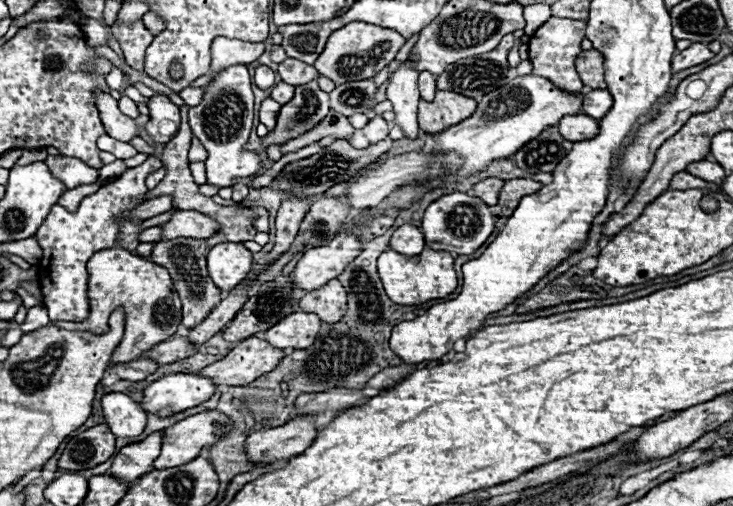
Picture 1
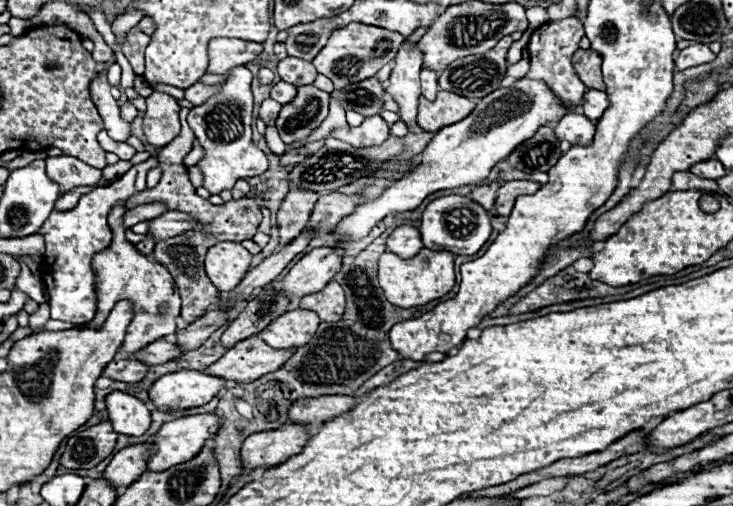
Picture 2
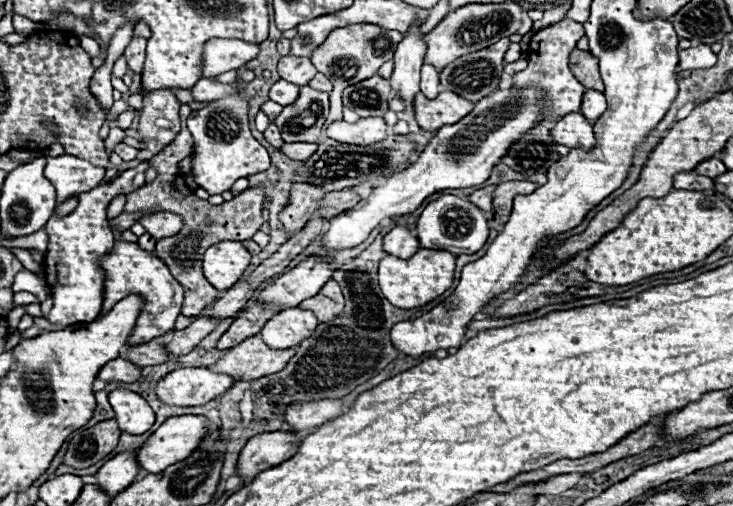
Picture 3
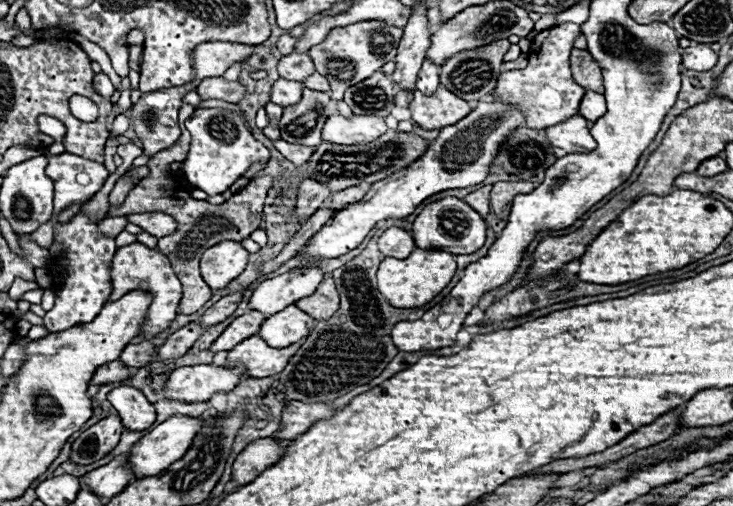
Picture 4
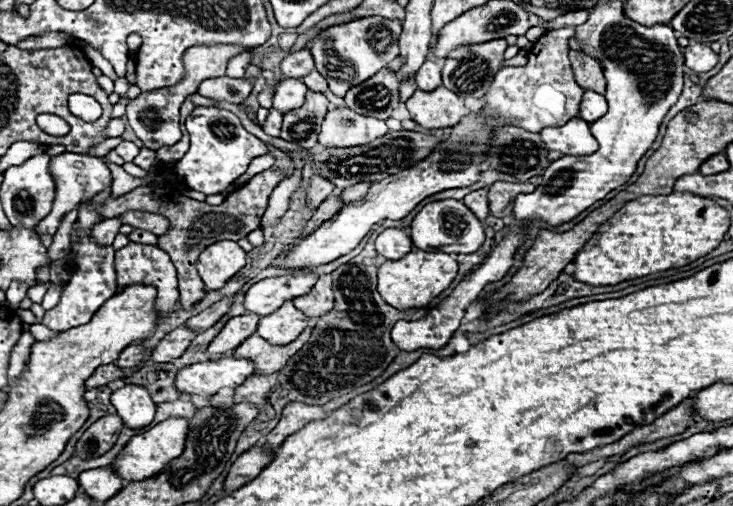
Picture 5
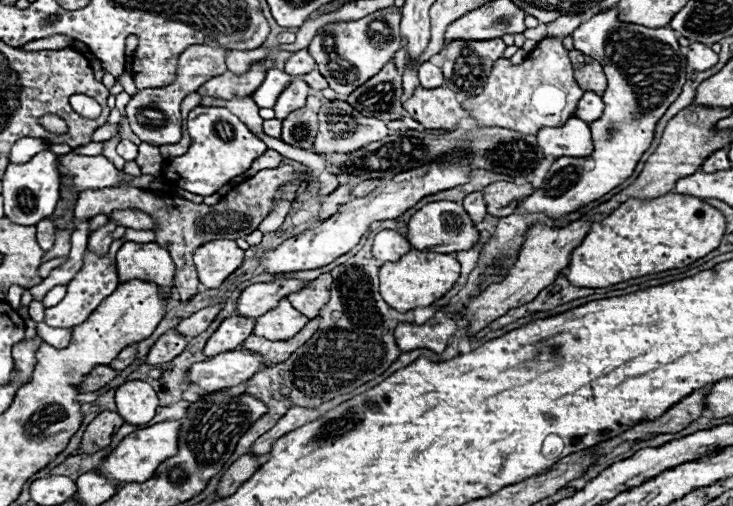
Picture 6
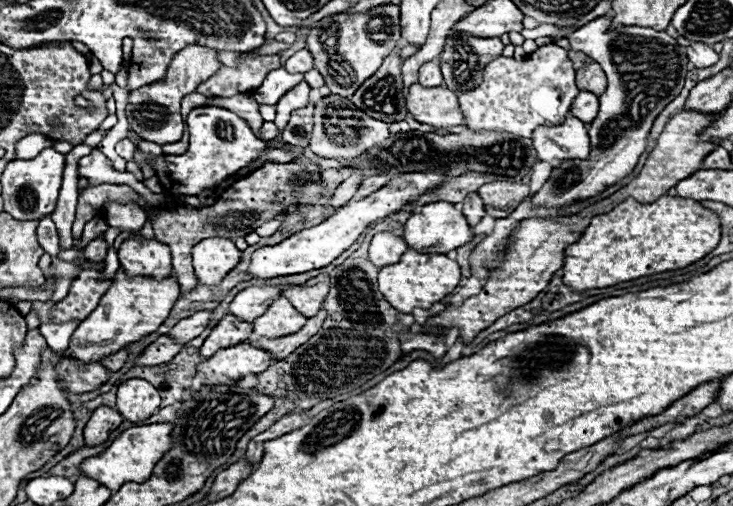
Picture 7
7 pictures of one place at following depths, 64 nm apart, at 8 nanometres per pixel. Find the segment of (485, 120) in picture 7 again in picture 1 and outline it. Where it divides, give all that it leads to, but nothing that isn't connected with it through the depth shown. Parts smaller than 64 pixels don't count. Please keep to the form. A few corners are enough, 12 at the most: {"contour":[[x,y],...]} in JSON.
{"contour":[[550,16],[530,38],[532,74],[566,92],[586,22]]}

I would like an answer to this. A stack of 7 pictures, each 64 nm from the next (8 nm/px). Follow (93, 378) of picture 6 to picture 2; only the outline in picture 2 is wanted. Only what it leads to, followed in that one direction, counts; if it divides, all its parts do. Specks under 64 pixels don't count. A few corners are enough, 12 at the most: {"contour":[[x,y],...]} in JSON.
{"contour":[[112,360],[104,376],[134,384],[146,376],[140,360]]}

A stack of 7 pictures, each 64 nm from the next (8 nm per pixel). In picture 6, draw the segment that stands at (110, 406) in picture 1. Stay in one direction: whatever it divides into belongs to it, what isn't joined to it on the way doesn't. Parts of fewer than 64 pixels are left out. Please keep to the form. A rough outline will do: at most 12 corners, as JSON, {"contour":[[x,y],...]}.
{"contour":[[132,380],[116,390],[124,422],[154,418],[158,398],[150,384]]}

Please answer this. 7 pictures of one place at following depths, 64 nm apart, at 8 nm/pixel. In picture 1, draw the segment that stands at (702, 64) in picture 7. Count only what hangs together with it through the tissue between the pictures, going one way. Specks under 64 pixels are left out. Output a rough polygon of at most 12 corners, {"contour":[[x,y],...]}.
{"contour":[[696,42],[672,58],[672,72],[710,60],[706,44]]}

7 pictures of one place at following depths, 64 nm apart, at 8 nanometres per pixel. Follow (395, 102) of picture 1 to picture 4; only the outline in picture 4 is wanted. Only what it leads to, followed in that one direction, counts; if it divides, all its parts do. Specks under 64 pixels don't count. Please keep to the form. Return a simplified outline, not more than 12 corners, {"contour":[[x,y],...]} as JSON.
{"contour":[[426,6],[412,16],[398,42],[392,80],[414,92],[418,68],[430,48]]}

